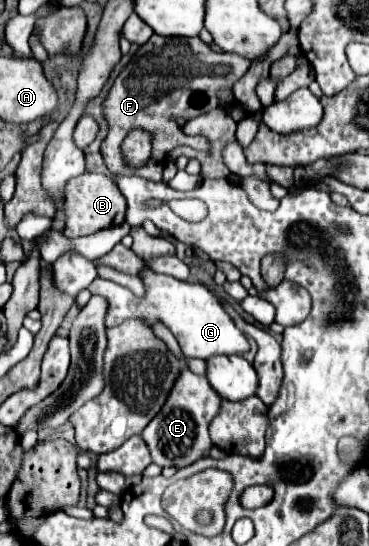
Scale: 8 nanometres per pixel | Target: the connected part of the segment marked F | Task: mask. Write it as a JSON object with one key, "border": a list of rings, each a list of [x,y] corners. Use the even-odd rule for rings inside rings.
{"border":[[[152,36],[146,44],[142,44],[132,56],[130,62],[124,66],[124,70],[114,80],[108,96],[102,102],[102,114],[108,122],[108,136],[102,140],[102,156],[110,172],[122,172],[124,176],[136,174],[154,182],[162,180],[162,170],[166,164],[166,152],[170,152],[178,146],[189,145],[197,150],[209,150],[208,141],[201,136],[187,136],[178,126],[178,118],[190,120],[200,114],[206,114],[214,108],[224,106],[224,102],[218,98],[220,90],[230,90],[232,84],[242,76],[242,58],[226,52],[214,52],[208,44],[204,44],[200,38],[166,38],[166,36]],[[132,130],[144,130],[152,136],[152,158],[146,162],[144,168],[132,168],[126,164],[126,158],[122,154],[122,140]]]}

